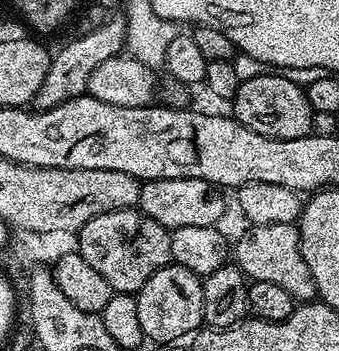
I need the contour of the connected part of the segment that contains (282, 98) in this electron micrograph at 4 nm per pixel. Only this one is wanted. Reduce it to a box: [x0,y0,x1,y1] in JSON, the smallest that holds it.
[231,71,313,139]

